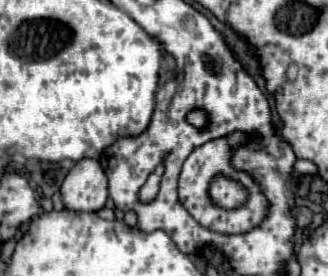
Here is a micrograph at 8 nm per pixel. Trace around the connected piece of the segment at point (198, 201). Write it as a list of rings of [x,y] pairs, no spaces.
[[[232,132],[226,134],[222,138],[210,140],[198,148],[194,148],[190,152],[190,156],[186,158],[182,172],[180,172],[180,182],[178,182],[178,194],[180,194],[180,202],[184,204],[184,208],[188,208],[188,212],[206,228],[214,230],[214,232],[224,232],[224,234],[242,234],[242,232],[250,232],[252,228],[256,228],[268,214],[268,200],[262,194],[260,186],[256,184],[256,180],[252,176],[246,176],[240,172],[240,176],[236,180],[244,180],[244,184],[248,184],[252,192],[252,196],[248,196],[248,204],[244,204],[244,208],[236,208],[236,210],[224,210],[224,208],[216,208],[210,202],[208,196],[208,186],[212,182],[212,176],[216,176],[216,172],[224,172],[224,176],[230,176],[230,160],[232,160],[232,152],[250,142],[250,134],[246,132]]]

